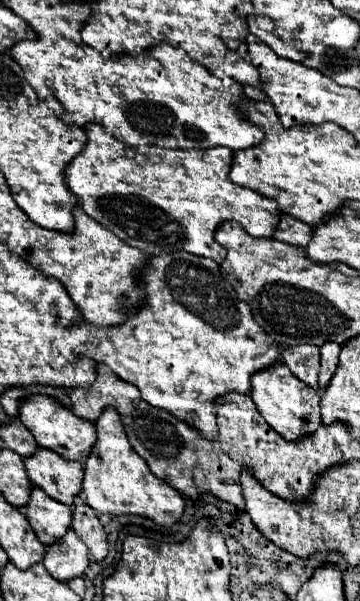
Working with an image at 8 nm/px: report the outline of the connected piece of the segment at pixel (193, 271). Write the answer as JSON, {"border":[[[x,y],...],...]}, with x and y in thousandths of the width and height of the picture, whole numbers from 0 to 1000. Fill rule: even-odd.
{"border":[[[500,418],[422,428],[406,444],[389,471],[406,484],[406,507],[372,517],[350,537],[267,544],[228,534],[222,541],[167,547],[156,574],[178,587],[189,584],[200,597],[244,594],[267,604],[294,604],[333,631],[378,641],[406,671],[478,687],[494,700],[544,710],[567,730],[594,734],[606,727],[594,667],[644,651],[694,657],[694,627],[778,601],[778,574],[722,547],[694,507],[661,498],[650,478],[617,461],[611,441],[589,431]]]}

